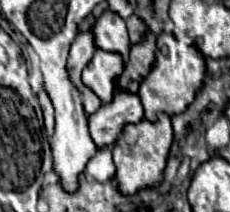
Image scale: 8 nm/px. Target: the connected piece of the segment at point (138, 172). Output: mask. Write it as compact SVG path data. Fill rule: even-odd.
M160 114L158 122L142 120L138 124L128 124L112 150L116 166L114 180L116 186L120 186L120 194L136 194L138 190L144 188L158 188L162 184L170 144L172 144L172 124L170 116L166 114Z

